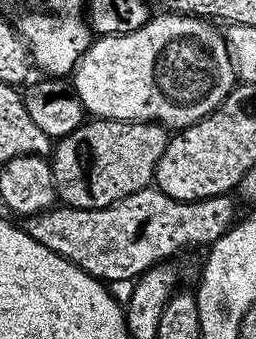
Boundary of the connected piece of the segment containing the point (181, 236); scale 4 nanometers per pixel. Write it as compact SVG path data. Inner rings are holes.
M149 187L142 191L134 191L134 195L126 195L126 199L118 199L118 203L101 209L79 209L60 203L32 217L23 218L22 228L31 237L38 239L42 247L50 247L54 255L62 255L62 259L74 263L91 277L105 283L122 279L135 281L147 269L167 262L172 258L170 256L187 245L211 247L237 220L235 204L237 205L237 202L228 195L208 197L204 201L179 201L160 189Z

